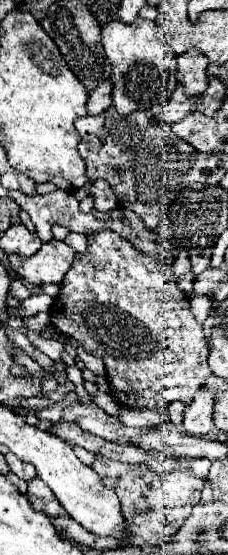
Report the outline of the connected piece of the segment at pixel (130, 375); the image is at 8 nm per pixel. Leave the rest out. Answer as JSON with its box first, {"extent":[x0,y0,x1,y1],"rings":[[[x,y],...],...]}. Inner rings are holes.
{"extent":[50,232,212,408],"rings":[[[114,232],[92,234],[88,236],[88,250],[76,254],[72,268],[60,284],[60,294],[50,308],[50,322],[60,334],[76,338],[90,354],[104,360],[112,396],[126,408],[156,408],[174,400],[190,404],[196,390],[212,376],[206,362],[210,350],[204,326],[192,316],[186,294],[176,288],[170,258],[162,258],[162,268],[156,266],[156,260],[160,258],[138,252]]]}

